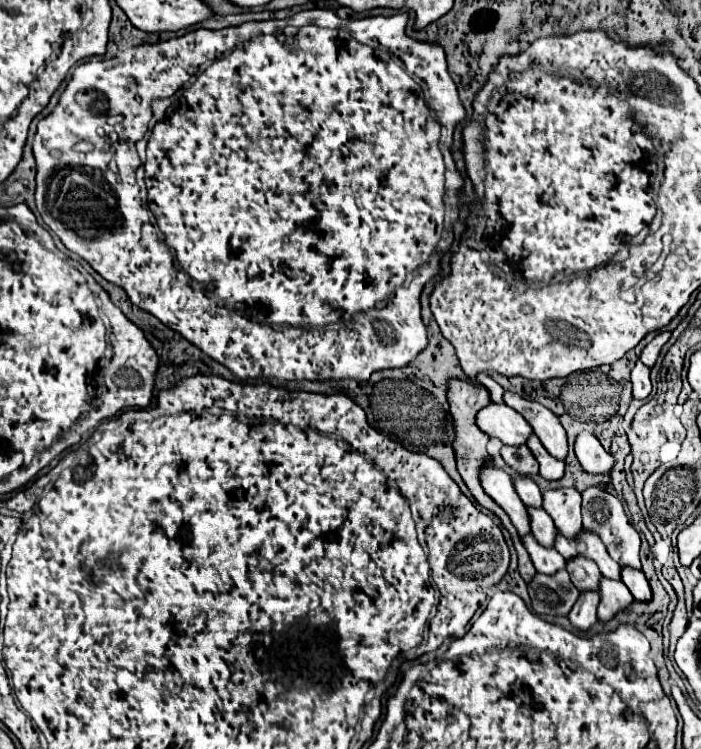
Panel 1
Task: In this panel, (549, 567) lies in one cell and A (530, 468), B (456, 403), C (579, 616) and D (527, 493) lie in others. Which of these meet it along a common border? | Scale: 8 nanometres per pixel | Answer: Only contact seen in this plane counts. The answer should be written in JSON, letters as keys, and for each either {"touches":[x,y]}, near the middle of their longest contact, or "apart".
{"A":"apart","B":{"touches":[529,555]},"C":"apart","D":"apart"}

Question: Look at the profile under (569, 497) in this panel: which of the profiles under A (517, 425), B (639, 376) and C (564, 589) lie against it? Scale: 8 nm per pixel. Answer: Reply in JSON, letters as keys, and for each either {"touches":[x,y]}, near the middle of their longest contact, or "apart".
{"A":"apart","B":"apart","C":"apart"}

